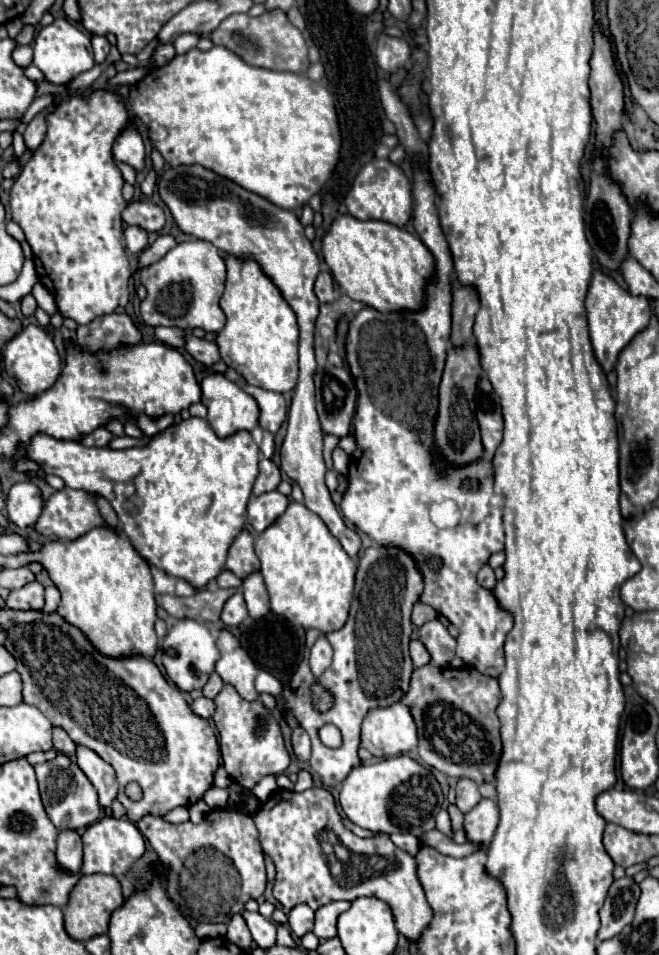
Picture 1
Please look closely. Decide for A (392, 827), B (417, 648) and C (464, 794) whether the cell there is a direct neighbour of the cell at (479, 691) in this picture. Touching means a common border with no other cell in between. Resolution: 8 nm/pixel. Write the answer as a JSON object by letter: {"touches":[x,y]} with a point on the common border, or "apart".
{"A":{"touches":[422,762]},"B":{"touches":[422,665]},"C":{"touches":[469,778]}}

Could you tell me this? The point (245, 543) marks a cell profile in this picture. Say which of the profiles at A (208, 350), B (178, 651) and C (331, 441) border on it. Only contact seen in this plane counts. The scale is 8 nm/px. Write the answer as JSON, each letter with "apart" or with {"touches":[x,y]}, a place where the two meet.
{"A":"apart","B":"apart","C":"apart"}

